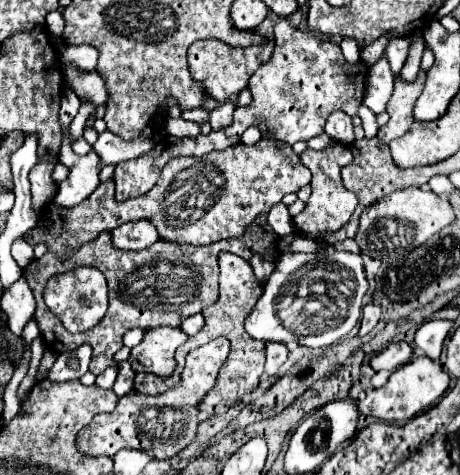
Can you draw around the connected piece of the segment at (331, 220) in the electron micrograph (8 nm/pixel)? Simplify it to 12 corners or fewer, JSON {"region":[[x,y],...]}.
{"region":[[350,148],[306,150],[312,196],[294,218],[310,236],[336,232],[358,206],[340,178]]}

